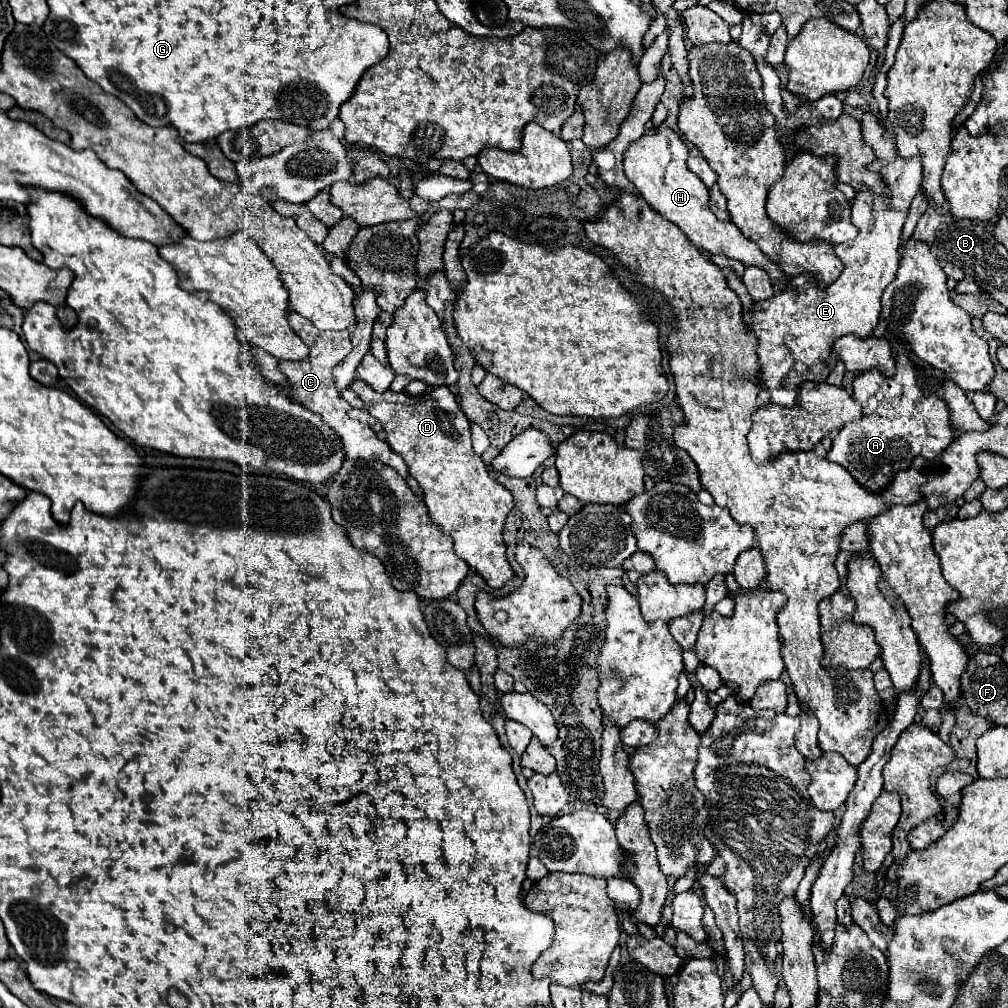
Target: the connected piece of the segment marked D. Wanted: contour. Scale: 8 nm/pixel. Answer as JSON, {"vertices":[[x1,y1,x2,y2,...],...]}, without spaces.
{"vertices":[[352,381,350,391,354,391,366,405,364,409,382,423,388,445,404,459,410,475,424,491,430,521,440,533,452,539,456,555,464,559,470,569,478,571,492,589,504,587,514,577,502,541,504,519,512,509,512,495,490,477,486,463,472,451,470,421,458,407,454,393,448,387,434,387,416,397,404,391,376,393,364,381]]}

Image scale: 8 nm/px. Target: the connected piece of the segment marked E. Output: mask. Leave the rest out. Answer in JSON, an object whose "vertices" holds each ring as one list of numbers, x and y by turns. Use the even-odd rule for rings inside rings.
{"vertices":[[898,157,898,161,874,161,870,171,880,173,882,181,886,183,888,197,882,197,872,189,860,189,850,201,852,221,858,227,858,235,856,239,834,247,836,257,844,265,840,277,834,283,820,287,812,273,802,273,790,281,794,289,788,287,766,301,754,303,752,307,754,319,748,323,748,329,752,329,758,337,760,379,776,405,796,405,794,401,798,399,800,385,804,381,826,381,836,363,830,349,838,337,850,333,868,337,878,325,880,297,886,285,894,281,898,271,902,227,910,203,920,191,922,165,918,159,906,161]]}

